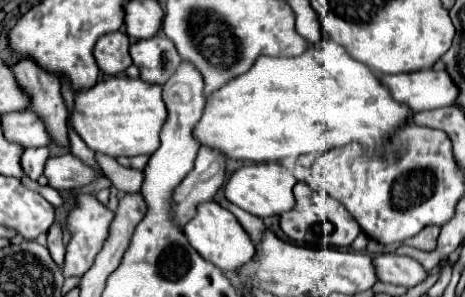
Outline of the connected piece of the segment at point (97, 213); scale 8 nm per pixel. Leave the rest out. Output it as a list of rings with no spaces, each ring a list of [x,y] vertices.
[[[83,192],[75,198],[75,206],[69,210],[65,226],[71,234],[71,240],[67,244],[67,254],[65,254],[65,264],[63,264],[63,274],[65,276],[81,276],[93,266],[95,256],[101,252],[107,236],[109,236],[109,224],[115,218],[115,212],[109,210],[105,204],[101,204],[95,194]]]

